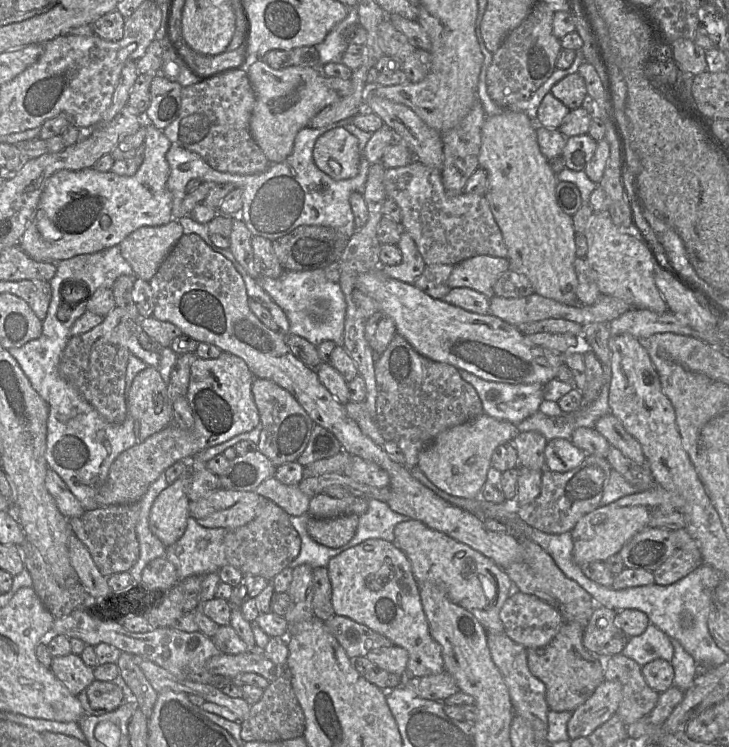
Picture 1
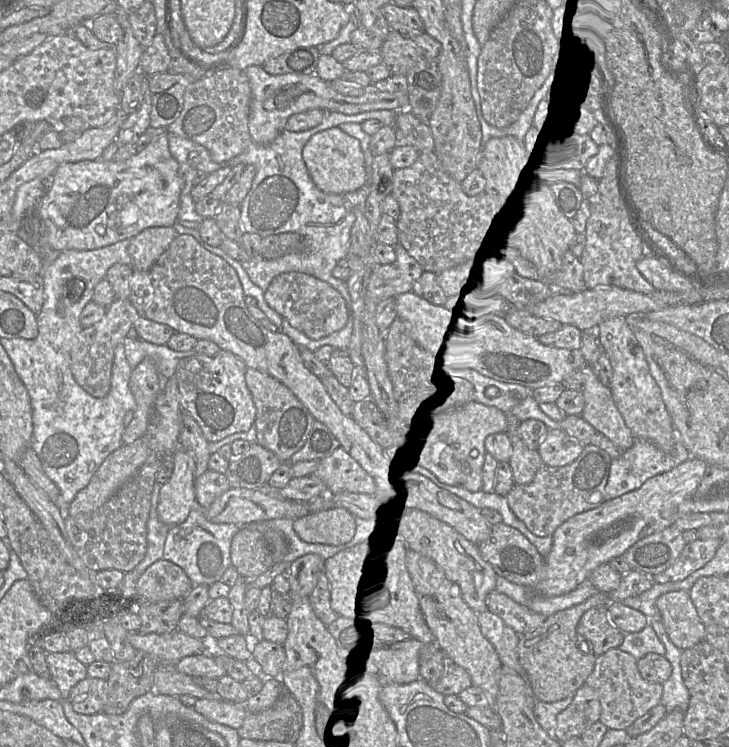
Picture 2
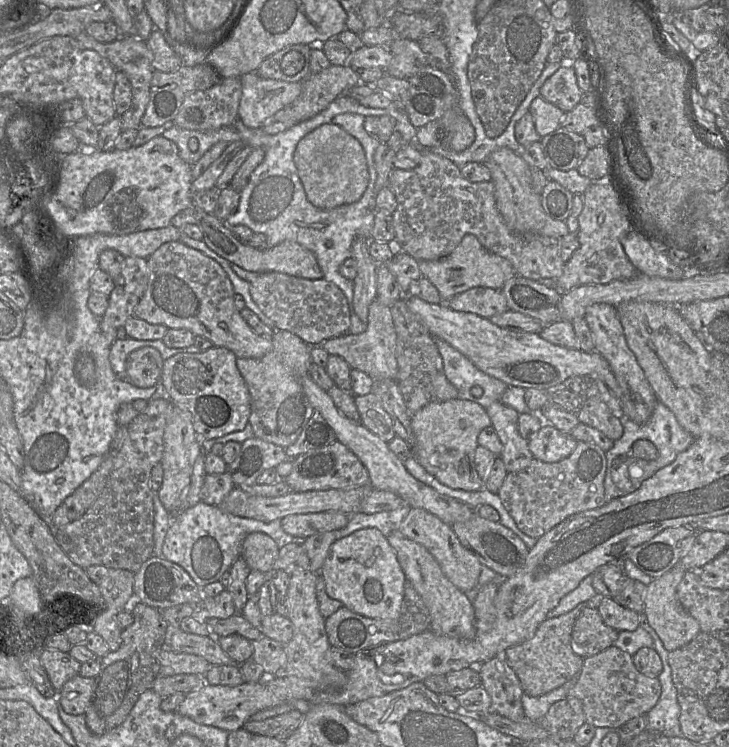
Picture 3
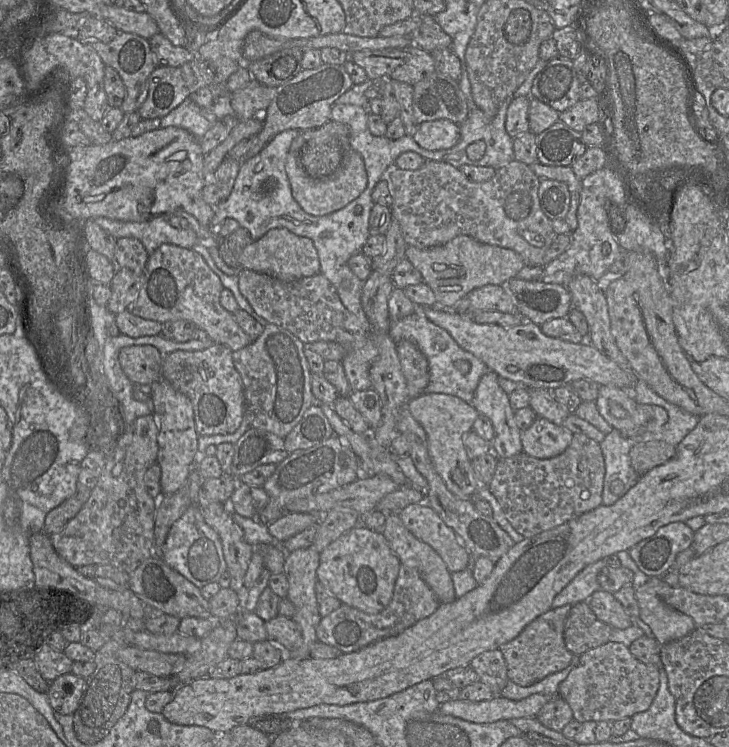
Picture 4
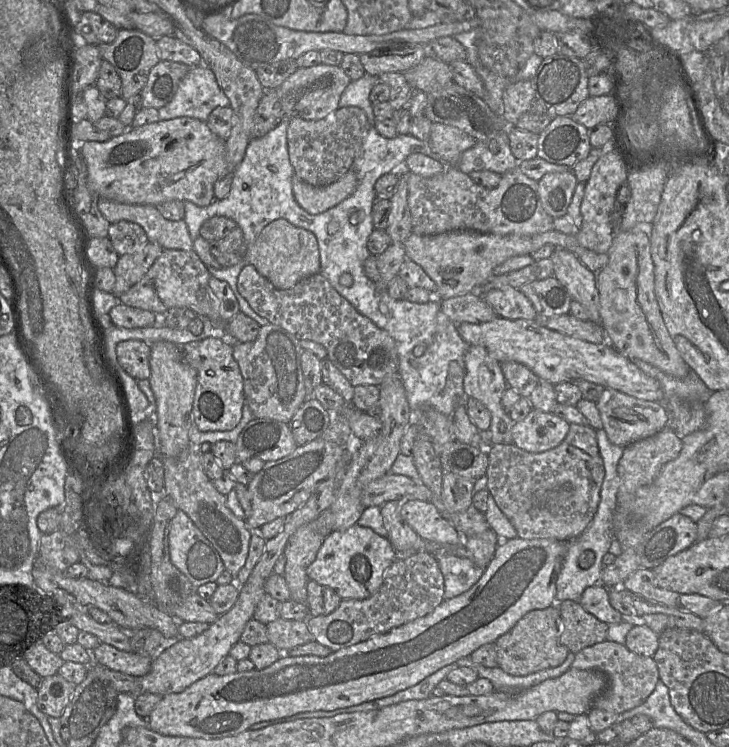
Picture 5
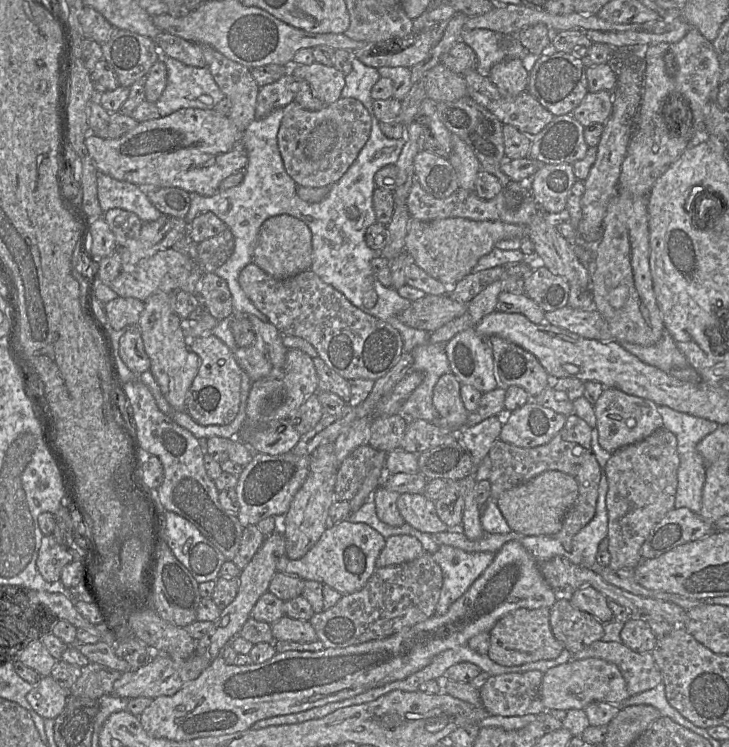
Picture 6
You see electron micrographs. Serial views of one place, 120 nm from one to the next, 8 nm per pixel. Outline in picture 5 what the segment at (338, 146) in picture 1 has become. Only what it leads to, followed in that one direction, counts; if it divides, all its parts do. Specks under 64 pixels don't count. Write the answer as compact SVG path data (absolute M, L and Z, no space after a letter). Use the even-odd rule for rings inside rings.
M350 169L337 181L327 186L313 186L294 174L292 190L296 202L309 214L316 215L336 206L356 190L358 178Z

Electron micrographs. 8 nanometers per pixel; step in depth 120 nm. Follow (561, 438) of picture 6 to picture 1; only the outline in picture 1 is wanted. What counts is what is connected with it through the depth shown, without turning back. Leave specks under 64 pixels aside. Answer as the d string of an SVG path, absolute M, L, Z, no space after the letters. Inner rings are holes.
M587 455L579 466L564 473L545 469L539 496L527 505L515 507L516 515L527 525L546 534L569 532L584 515L600 506L611 470L606 458L595 455Z

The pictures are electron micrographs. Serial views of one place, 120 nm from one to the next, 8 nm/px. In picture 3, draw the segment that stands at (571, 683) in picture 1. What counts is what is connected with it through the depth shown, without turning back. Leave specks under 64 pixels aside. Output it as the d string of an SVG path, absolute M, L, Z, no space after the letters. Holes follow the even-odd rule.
M595 602L581 603L565 614L546 618L530 639L504 651L503 656L518 677L525 694L542 696L580 673L584 658L575 654L572 649L571 631L582 609Z

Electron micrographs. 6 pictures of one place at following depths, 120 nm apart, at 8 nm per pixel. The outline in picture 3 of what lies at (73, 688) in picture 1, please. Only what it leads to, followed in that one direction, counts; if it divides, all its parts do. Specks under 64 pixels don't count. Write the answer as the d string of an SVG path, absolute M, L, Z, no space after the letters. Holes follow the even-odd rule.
M49 648L43 650L39 659L56 693L61 691L68 680L79 675L82 664L69 652Z

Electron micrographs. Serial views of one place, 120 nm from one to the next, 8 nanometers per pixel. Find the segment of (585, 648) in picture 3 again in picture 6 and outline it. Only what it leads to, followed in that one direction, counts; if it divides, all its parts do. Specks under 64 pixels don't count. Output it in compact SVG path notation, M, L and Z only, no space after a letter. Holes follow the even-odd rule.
M560 595L549 610L554 637L572 654L602 639L603 623L573 606L568 595Z

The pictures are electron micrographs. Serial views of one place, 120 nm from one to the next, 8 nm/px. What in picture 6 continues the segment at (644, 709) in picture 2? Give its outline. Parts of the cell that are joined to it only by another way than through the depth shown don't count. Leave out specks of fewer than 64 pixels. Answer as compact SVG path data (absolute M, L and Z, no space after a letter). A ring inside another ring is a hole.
M596 641L573 654L576 659L598 658L615 664L630 696L655 688L662 682L652 653L635 652L622 642Z

